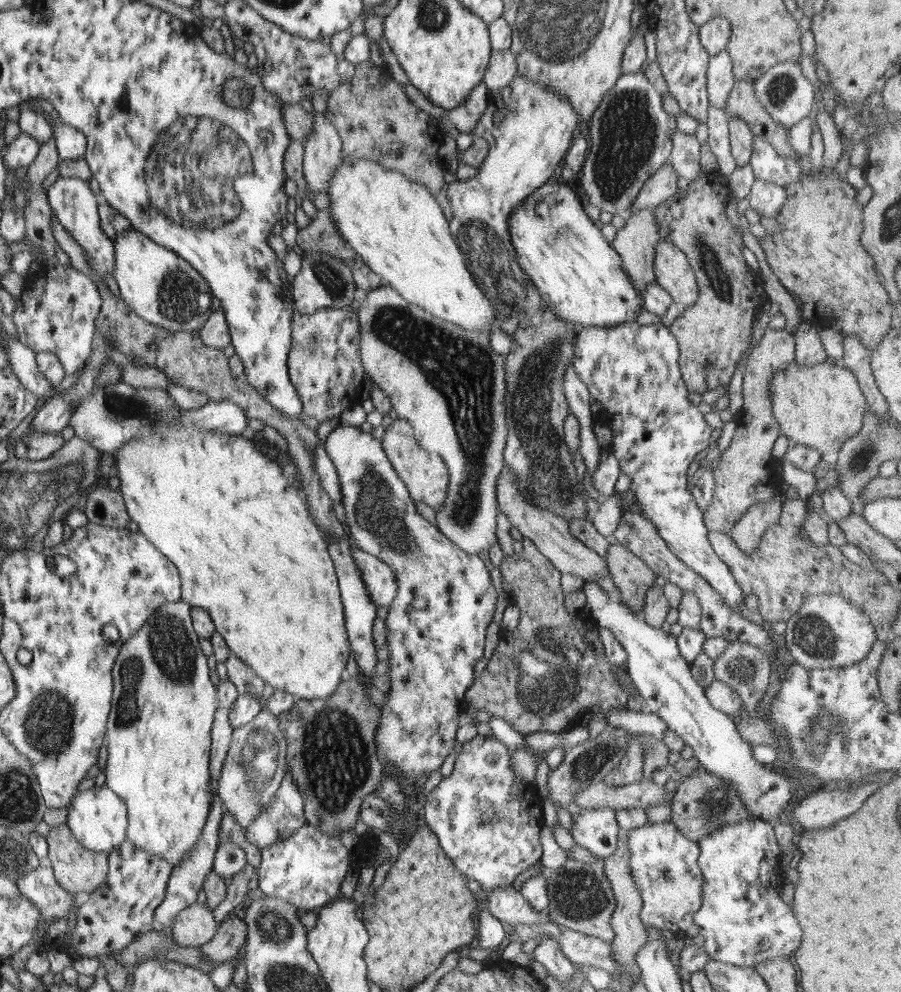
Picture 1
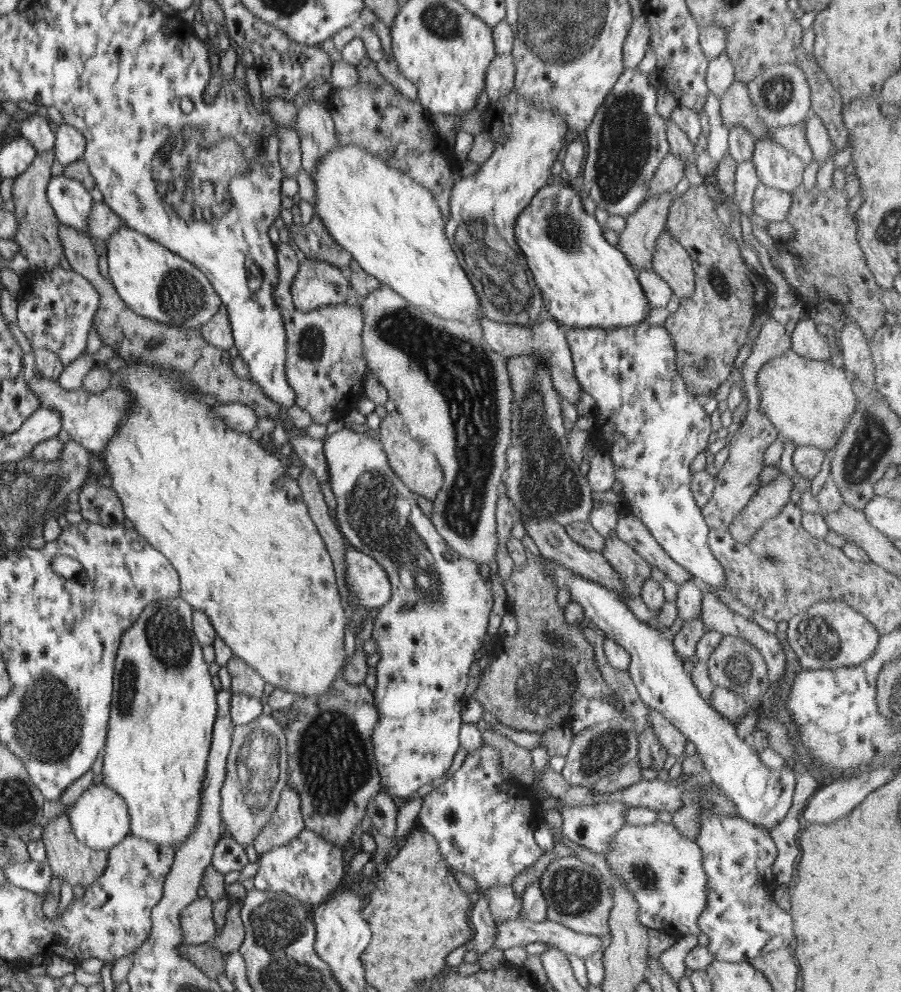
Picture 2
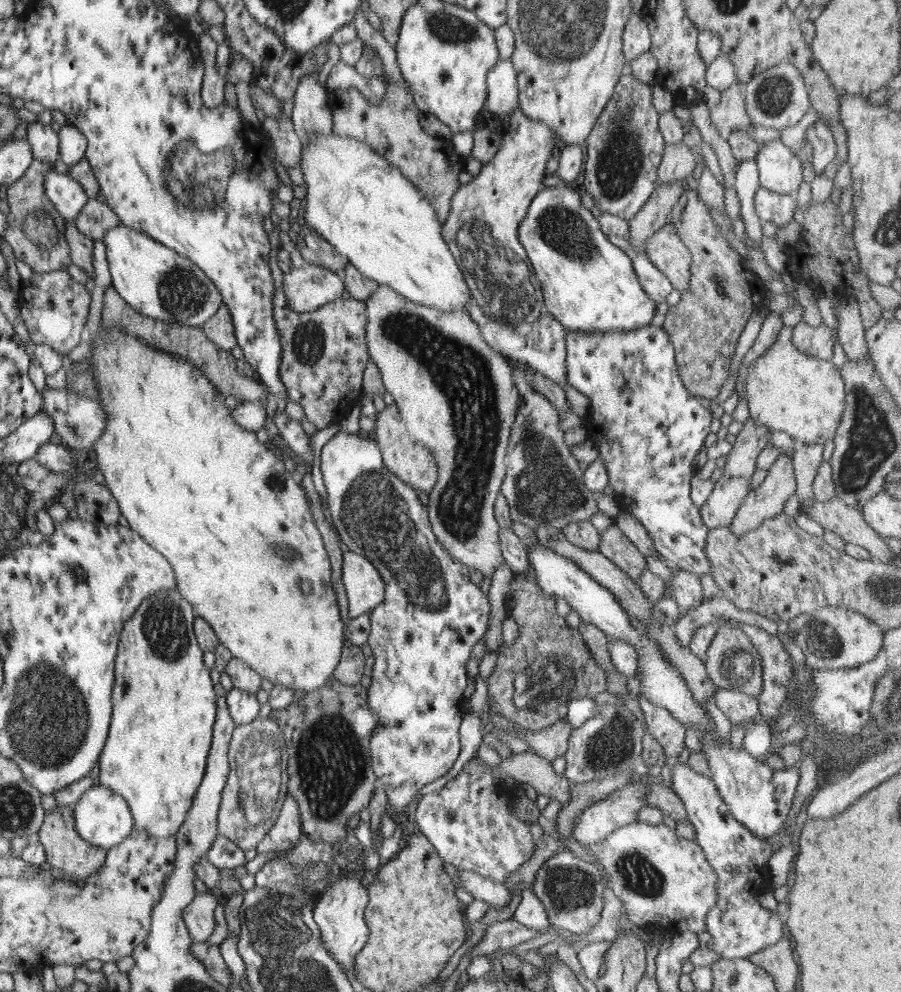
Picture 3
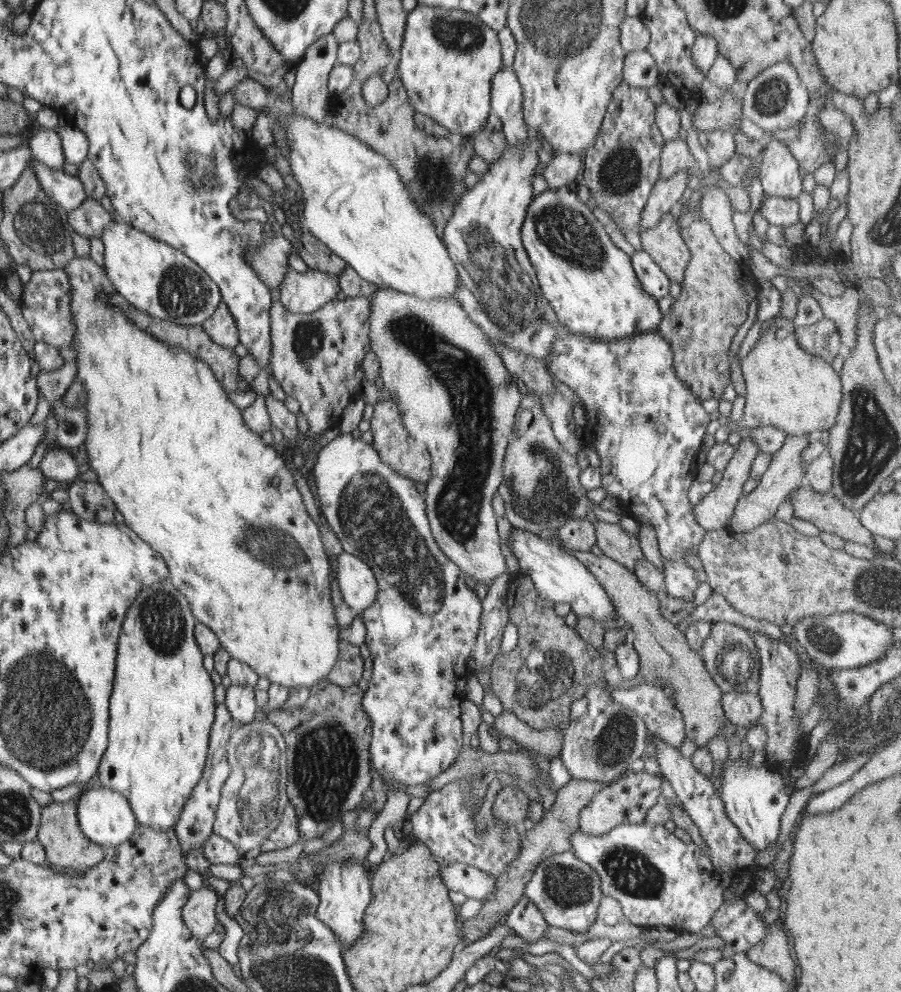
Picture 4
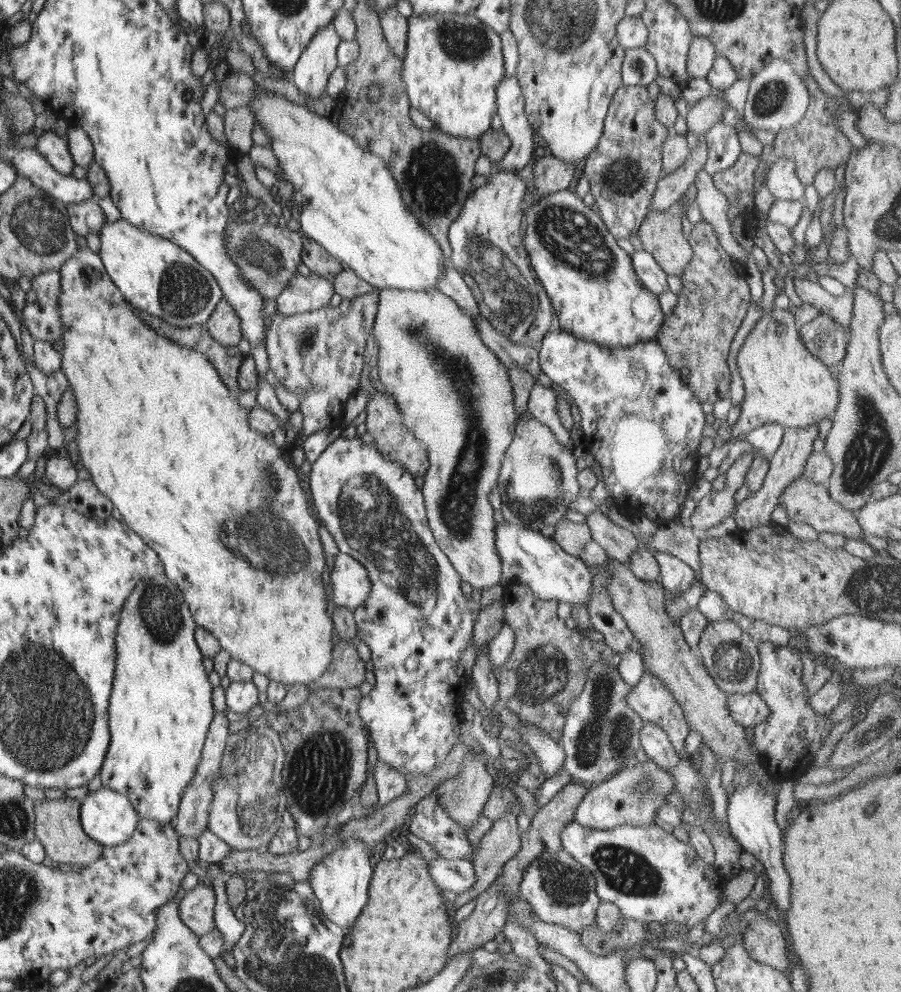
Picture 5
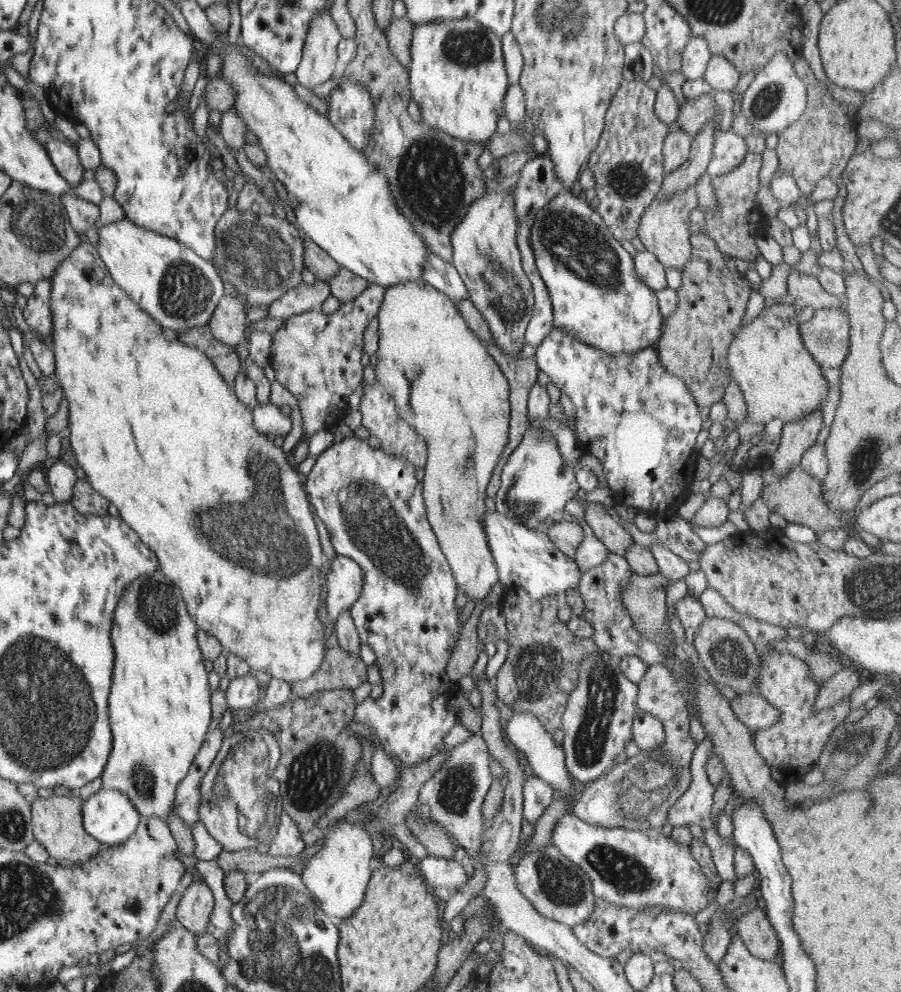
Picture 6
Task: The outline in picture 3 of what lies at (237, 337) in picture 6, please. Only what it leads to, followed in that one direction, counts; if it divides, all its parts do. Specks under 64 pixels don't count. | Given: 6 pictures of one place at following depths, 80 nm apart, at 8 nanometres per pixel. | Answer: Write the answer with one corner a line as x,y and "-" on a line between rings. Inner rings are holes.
224,303
220,305
216,314
201,327
208,340
221,349
231,351
237,345
231,314

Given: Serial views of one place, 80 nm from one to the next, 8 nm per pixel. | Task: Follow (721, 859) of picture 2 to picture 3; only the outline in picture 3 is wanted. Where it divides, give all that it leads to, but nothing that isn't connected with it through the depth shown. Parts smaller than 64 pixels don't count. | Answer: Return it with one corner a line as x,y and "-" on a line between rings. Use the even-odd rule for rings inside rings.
665,755
662,764
666,764
671,770
673,782
671,787
685,804
687,818
695,826
695,841
704,851
707,861
717,876
716,904
708,911
705,918
705,930
712,935
709,949
715,951
721,959
749,959
755,952
762,951
785,937
784,922
776,910
762,907
756,899
760,891
769,883
767,864
773,855
770,845
766,839
753,835
747,826
731,815
728,805
722,800
710,776
691,770
688,764
679,764
678,760

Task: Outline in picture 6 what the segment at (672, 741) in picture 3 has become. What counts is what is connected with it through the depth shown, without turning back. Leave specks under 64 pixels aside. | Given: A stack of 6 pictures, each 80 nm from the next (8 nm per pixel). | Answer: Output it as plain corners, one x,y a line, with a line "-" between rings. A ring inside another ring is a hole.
662,663
649,665
637,687
637,707
654,715
663,724
665,746
656,752
643,751
626,763
616,763
600,778
583,785
572,812
588,824
604,828
660,830
667,822
669,808
690,790
690,766
697,745
690,737
691,717
686,708
682,685

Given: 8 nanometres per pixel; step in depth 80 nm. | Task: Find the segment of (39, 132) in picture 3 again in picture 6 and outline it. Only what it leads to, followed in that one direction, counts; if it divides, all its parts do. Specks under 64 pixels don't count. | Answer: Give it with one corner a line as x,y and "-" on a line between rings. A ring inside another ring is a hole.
55,136
47,141
47,152
50,153
51,160
55,161
58,171
70,184
80,184
84,180
84,168
79,161
76,148
71,142
60,142

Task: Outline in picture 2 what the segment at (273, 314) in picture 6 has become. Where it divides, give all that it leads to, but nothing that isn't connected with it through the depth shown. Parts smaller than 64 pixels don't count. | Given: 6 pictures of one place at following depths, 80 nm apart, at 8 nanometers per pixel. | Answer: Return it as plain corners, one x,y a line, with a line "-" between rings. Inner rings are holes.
314,257
306,258
300,263
299,271
292,279
292,304
302,312
310,312
326,305
344,303
350,288
346,270

